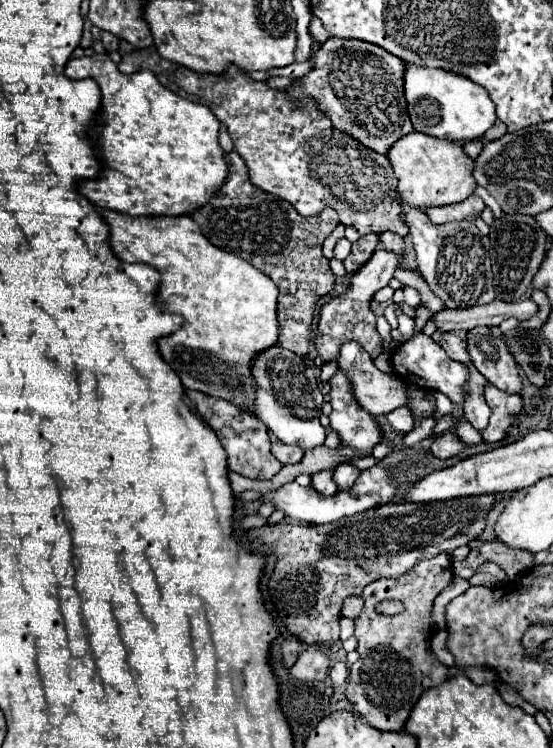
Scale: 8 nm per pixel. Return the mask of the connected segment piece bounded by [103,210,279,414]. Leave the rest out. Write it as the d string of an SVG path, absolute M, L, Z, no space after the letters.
M113 210L103 212L111 230L111 246L123 262L143 262L161 272L161 286L157 304L185 318L179 332L159 340L163 360L177 372L187 390L197 390L207 396L223 398L239 410L253 414L251 402L255 396L255 380L251 374L253 360L267 348L277 346L279 320L277 320L277 286L261 270L253 268L247 260L213 246L191 216L171 218L129 218Z

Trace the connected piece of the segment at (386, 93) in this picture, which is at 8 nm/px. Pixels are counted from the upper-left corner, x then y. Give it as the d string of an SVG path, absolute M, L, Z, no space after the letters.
M331 38L313 52L309 60L315 68L305 78L297 80L297 86L289 88L289 98L297 100L311 96L317 108L329 114L333 128L353 134L363 146L381 154L387 154L399 138L413 132L401 82L405 64L397 56L369 42Z

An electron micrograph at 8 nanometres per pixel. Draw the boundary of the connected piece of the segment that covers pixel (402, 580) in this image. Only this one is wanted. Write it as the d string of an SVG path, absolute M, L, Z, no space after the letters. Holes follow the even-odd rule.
M439 554L437 558L421 560L417 566L413 566L413 570L405 572L399 578L381 578L377 582L371 582L361 592L363 610L355 618L355 638L359 642L359 648L357 648L359 660L349 670L347 700L351 702L355 714L359 714L373 728L385 730L385 732L399 732L405 726L405 722L407 722L413 706L421 698L421 694L447 680L449 668L445 664L441 664L431 650L431 636L435 632L431 610L433 610L433 600L439 596L439 592L447 584L451 584L451 580L453 580L451 556ZM381 600L401 600L405 604L405 612L401 612L397 616L381 616L375 612L375 604Z

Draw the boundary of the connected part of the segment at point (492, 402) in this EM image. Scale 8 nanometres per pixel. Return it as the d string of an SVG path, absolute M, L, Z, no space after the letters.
M493 384L485 386L485 400L491 408L489 426L481 432L485 444L495 444L507 438L513 428L513 416L533 416L535 408L523 404L521 396L511 396L497 390Z

